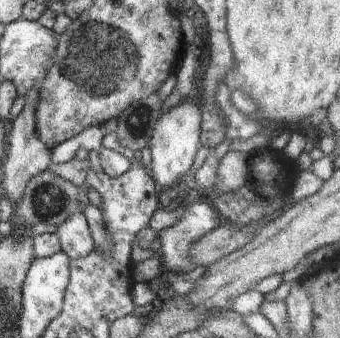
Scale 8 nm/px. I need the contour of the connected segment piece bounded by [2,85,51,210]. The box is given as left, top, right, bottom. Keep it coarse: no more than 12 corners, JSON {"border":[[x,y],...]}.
{"border":[[39,86],[14,118],[2,186],[15,210],[30,178],[51,164],[35,133]]}

